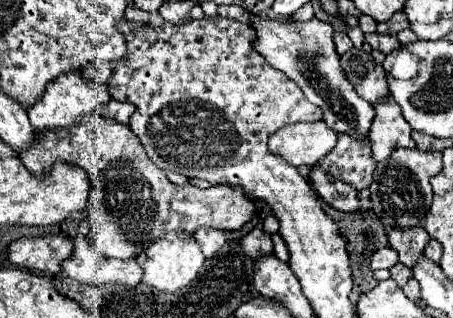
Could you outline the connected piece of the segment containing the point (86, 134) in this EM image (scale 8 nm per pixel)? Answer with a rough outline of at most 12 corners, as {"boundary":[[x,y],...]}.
{"boundary":[[100,113],[36,133],[36,177],[92,183],[88,237],[138,257],[166,231],[236,231],[244,189],[170,183],[132,129]]}

